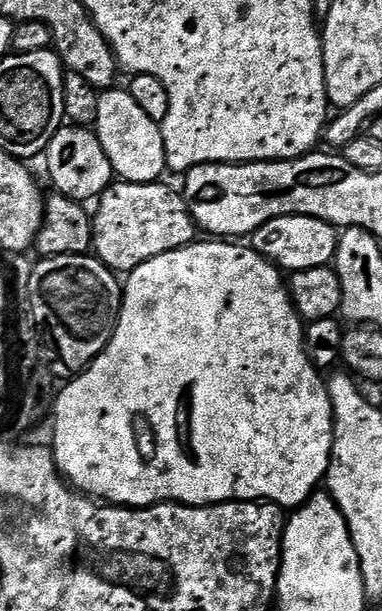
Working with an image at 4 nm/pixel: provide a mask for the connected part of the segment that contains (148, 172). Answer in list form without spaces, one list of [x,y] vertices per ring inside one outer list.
[[[111,87],[98,98],[96,132],[115,174],[123,181],[152,183],[167,172],[164,139],[159,122],[148,119],[125,88]]]

